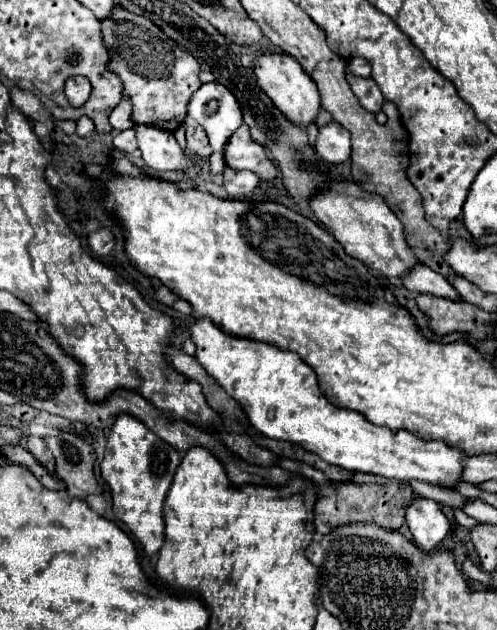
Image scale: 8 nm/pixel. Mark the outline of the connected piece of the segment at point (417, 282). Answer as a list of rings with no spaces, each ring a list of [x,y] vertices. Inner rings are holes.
[[[414,264],[408,272],[404,272],[402,276],[400,276],[400,282],[408,288],[408,290],[412,290],[412,292],[418,292],[418,294],[422,294],[422,292],[430,292],[430,294],[436,294],[436,296],[446,296],[446,298],[460,298],[458,294],[456,294],[456,290],[448,284],[448,280],[442,276],[442,274],[438,274],[438,272],[434,272],[434,270],[430,270],[428,266],[424,266],[424,264]]]

